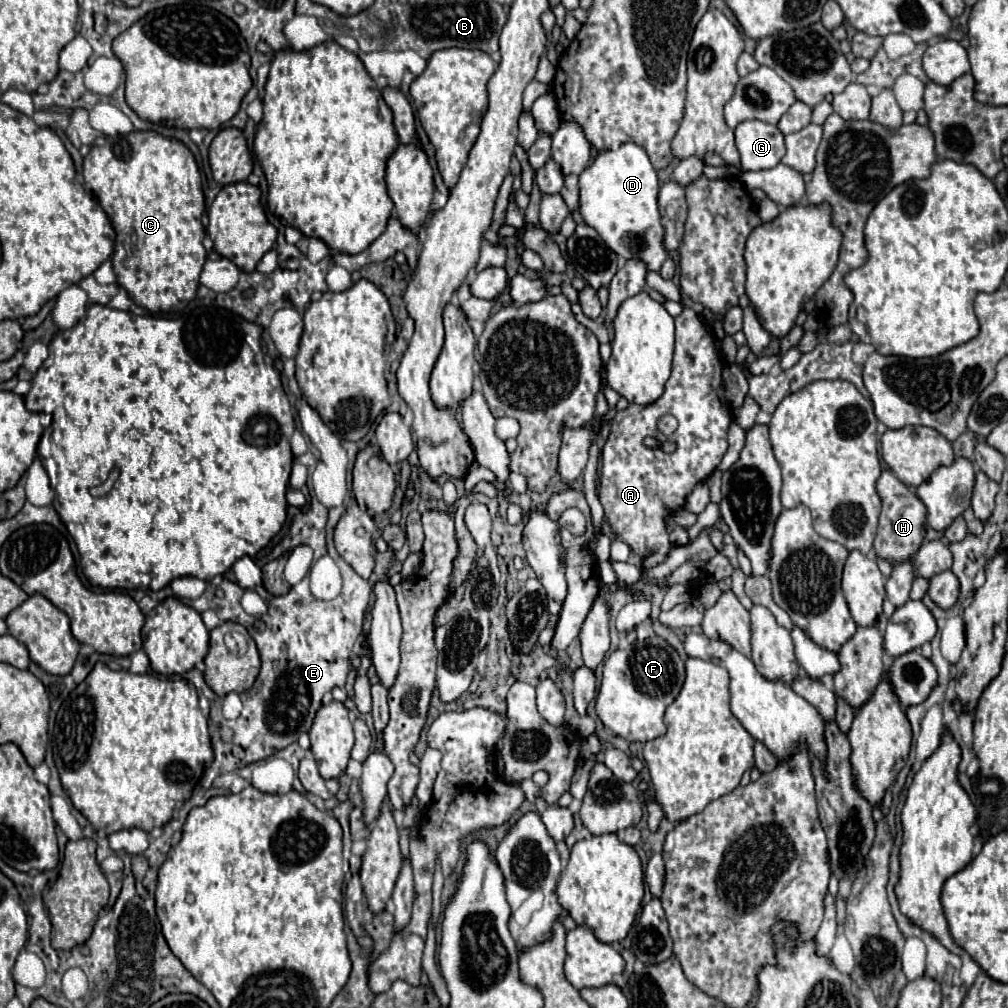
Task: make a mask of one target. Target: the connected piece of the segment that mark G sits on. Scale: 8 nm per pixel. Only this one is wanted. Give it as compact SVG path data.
M744 121L734 129L742 171L772 169L784 157L784 135L776 125Z

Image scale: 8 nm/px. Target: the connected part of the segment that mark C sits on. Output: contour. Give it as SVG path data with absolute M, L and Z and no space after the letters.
M132 131L120 137L106 137L92 145L90 153L84 157L82 175L86 189L98 199L116 229L112 267L118 285L128 291L136 305L146 307L150 313L182 311L196 297L200 271L206 261L206 249L202 245L205 237L202 225L204 193L200 171L190 149L176 139L166 139L152 131Z

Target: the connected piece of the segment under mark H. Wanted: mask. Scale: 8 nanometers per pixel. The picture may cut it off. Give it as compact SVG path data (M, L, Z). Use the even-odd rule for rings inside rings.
M882 471L878 479L878 495L882 499L882 513L880 513L880 525L878 525L878 535L874 541L874 553L880 559L886 559L890 563L902 563L910 561L912 555L920 549L926 529L926 507L914 493L914 489L906 487L892 471Z

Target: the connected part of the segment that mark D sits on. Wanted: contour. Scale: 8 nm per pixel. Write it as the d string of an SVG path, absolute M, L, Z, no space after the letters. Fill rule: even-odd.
M624 143L616 151L602 151L580 173L580 215L594 227L606 245L624 259L642 259L650 271L660 271L668 253L662 245L664 229L658 213L658 175L646 151L636 143Z

